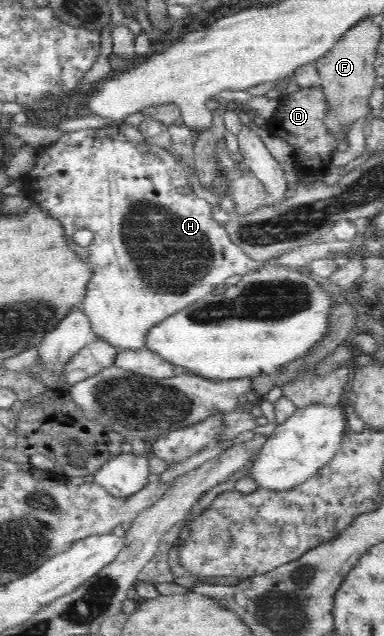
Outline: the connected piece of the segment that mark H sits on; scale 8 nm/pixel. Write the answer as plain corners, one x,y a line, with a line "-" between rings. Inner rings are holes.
124,120
110,122
102,128
80,129
63,133
54,143
38,151
34,167
21,180
24,187
23,193
31,199
35,206
45,209
56,221
63,225
66,245
82,261
92,266
92,275
87,285
87,293
78,308
88,317
95,336
102,337
119,350
140,349
145,345
148,331
151,331
152,327
158,325
161,320
175,315
188,305
199,301
201,297
217,292
219,289
216,289
216,291
212,291
212,289
214,287
223,287
222,283
228,277
246,275
246,273
258,271
262,265
266,265
266,261
256,261
248,257
242,251
242,248
239,248
229,238
225,224
220,224
211,217
214,208
208,202
199,200
194,190
188,193
181,192
184,186
191,183
187,178
187,170
177,161
176,157
167,149
146,141
138,126
130,125
-
80,229
92,231
93,241
89,246
81,247
74,242
72,235

